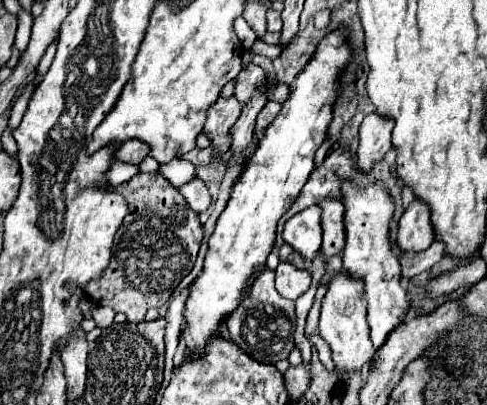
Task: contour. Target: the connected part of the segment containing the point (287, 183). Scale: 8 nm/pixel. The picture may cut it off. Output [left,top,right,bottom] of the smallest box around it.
[181,29,351,359]

